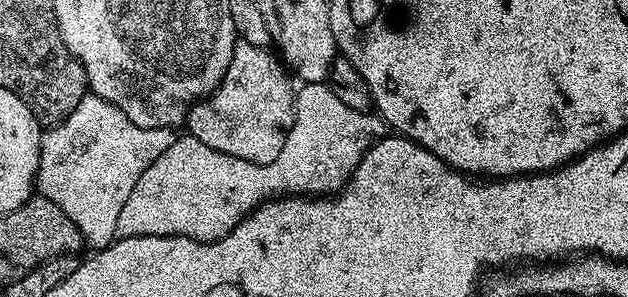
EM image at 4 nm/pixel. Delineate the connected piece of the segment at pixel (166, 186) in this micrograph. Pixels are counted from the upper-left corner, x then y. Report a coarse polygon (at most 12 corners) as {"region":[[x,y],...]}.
{"region":[[303,83],[272,162],[182,134],[117,239],[227,236],[268,198],[337,192],[388,125]]}

